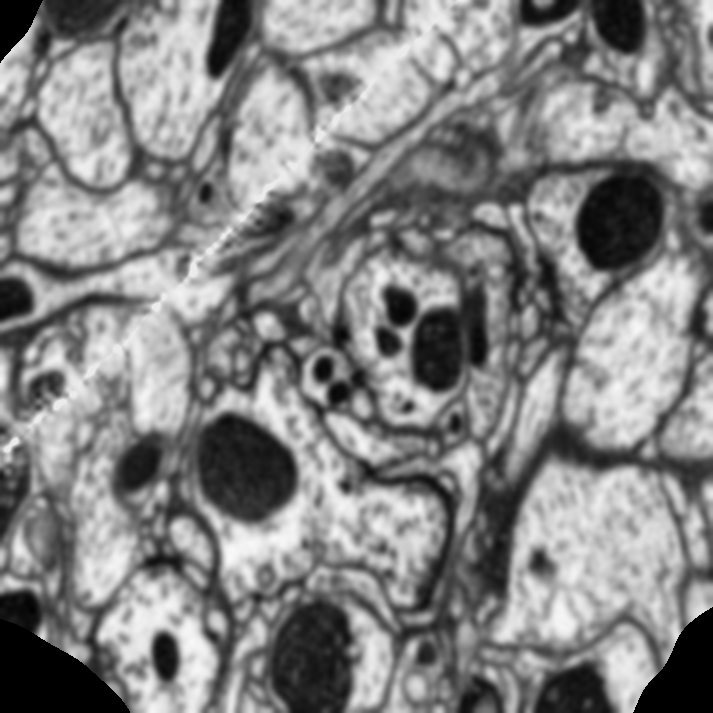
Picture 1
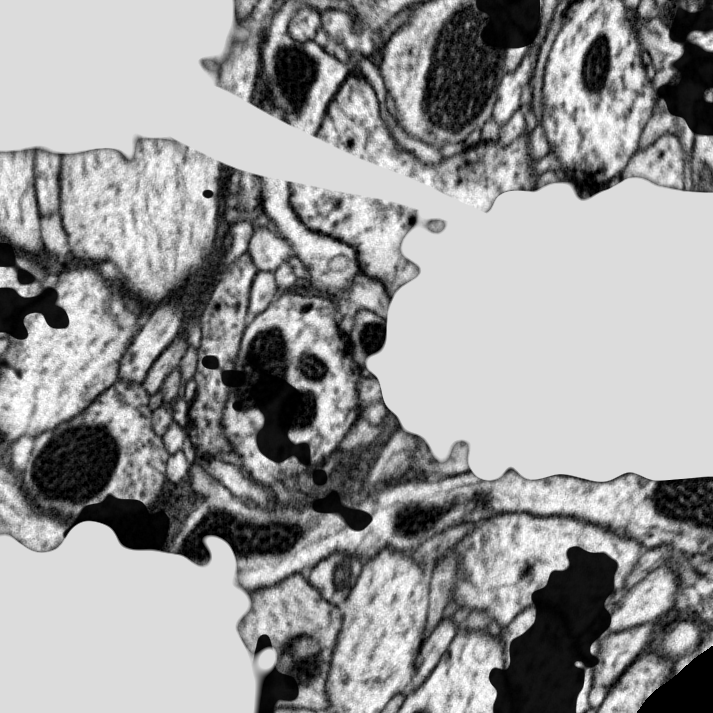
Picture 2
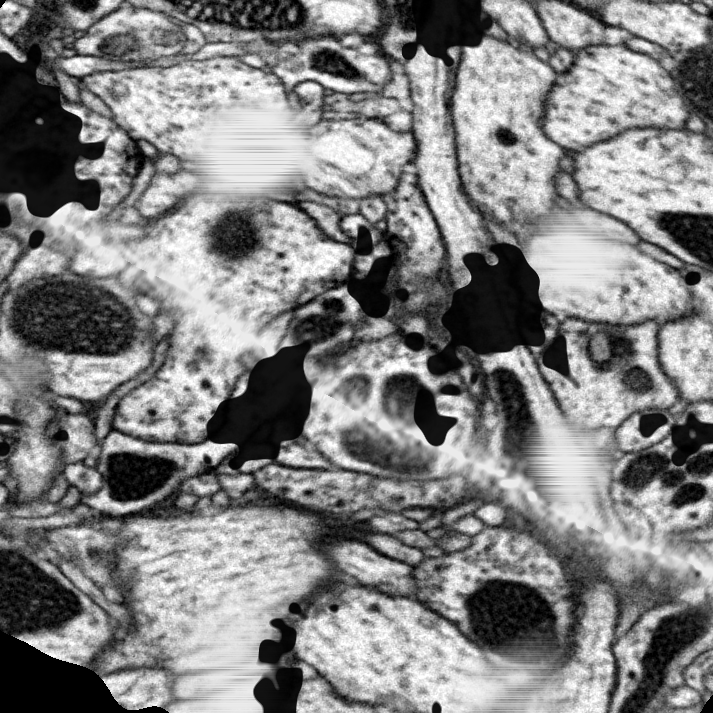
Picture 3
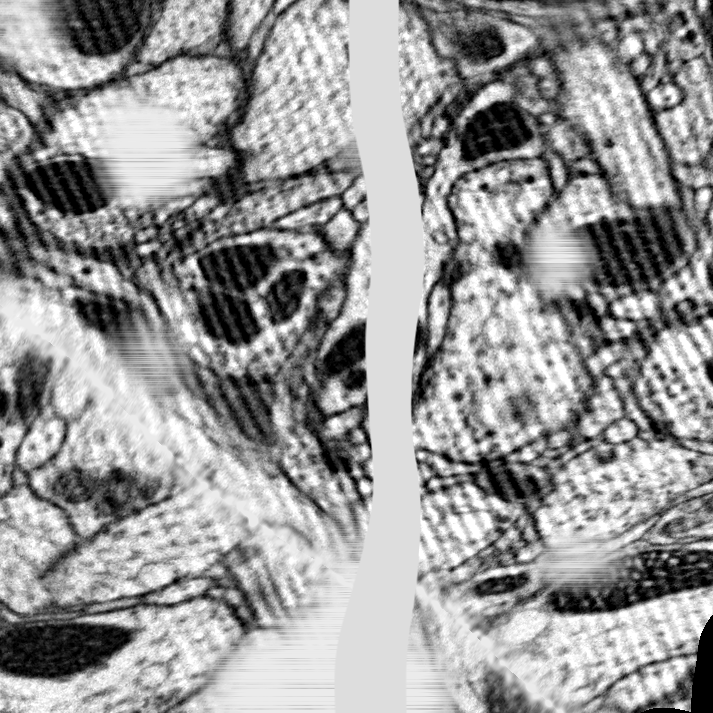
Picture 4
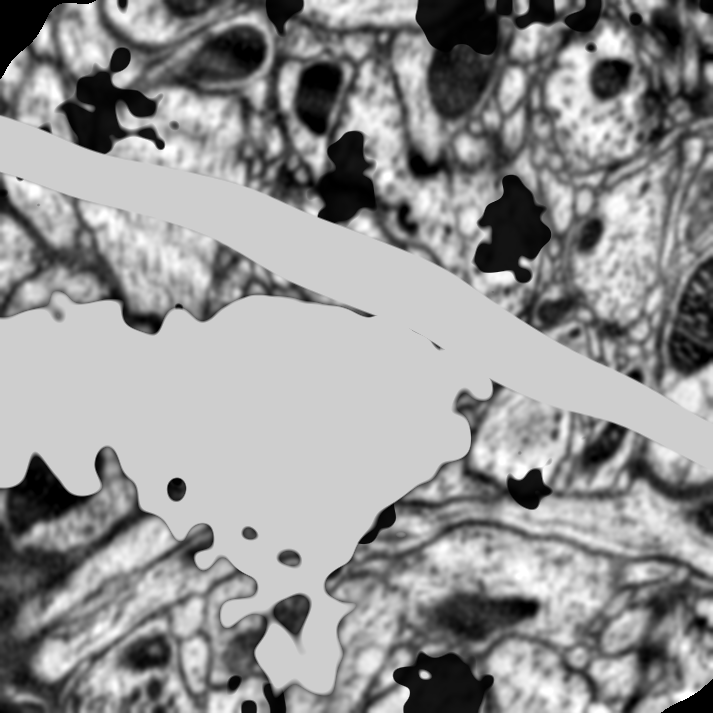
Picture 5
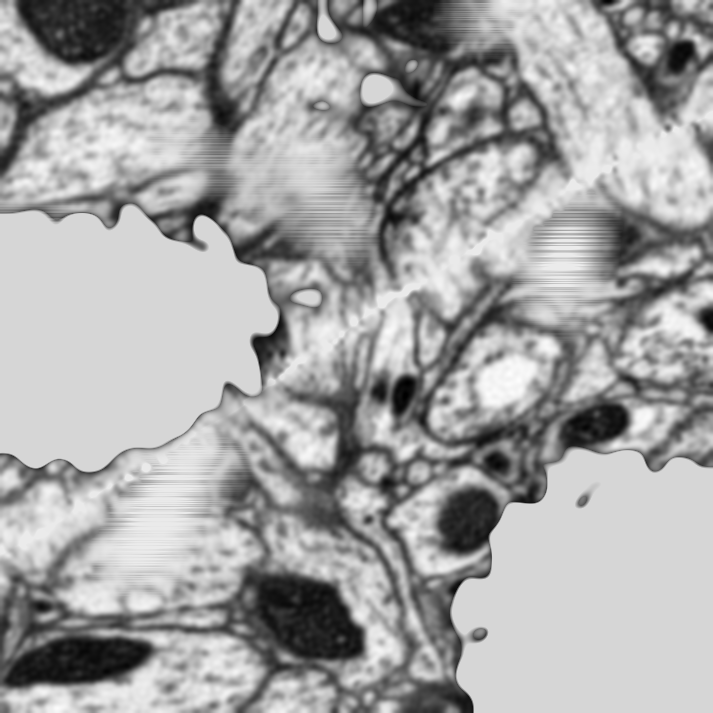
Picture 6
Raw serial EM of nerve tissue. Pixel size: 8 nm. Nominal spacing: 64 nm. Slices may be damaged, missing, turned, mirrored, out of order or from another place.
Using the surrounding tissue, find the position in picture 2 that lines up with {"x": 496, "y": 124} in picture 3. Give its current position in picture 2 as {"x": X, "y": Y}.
{"x": 539, "y": 564}

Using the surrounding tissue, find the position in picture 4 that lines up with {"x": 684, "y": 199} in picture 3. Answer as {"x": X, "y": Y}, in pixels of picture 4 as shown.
{"x": 129, "y": 662}

